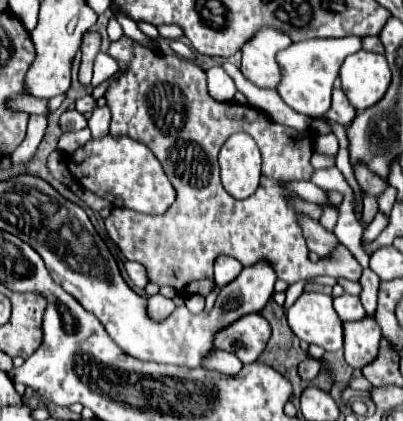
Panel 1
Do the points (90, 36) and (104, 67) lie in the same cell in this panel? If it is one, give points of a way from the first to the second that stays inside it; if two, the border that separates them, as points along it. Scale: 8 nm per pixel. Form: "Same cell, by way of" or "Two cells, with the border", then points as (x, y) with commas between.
Two cells, with the border (91, 84), (92, 68), (94, 67), (94, 62), (97, 58), (97, 55), (101, 52)

